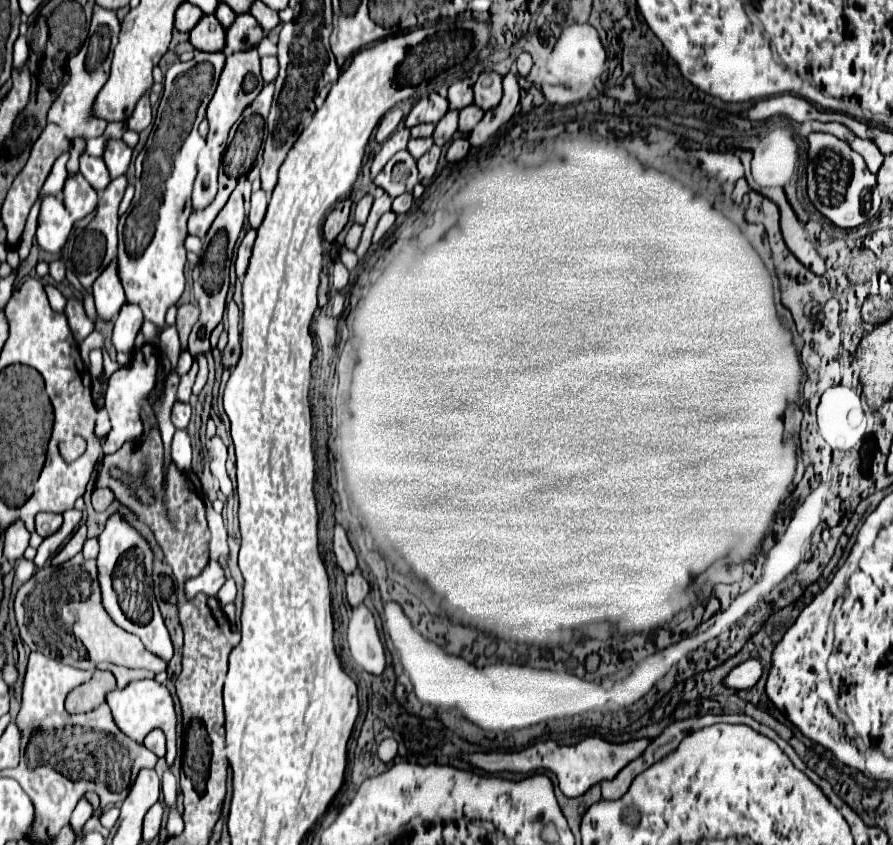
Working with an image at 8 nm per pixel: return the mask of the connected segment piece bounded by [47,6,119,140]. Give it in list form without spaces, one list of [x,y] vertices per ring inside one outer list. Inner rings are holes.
[[[101,6],[93,8],[93,18],[89,26],[89,36],[83,44],[83,48],[69,58],[69,82],[63,86],[57,102],[51,106],[47,120],[53,124],[59,124],[69,140],[83,136],[83,138],[97,138],[105,132],[107,122],[97,120],[93,116],[93,98],[97,98],[97,92],[105,86],[109,78],[109,68],[111,68],[111,58],[113,58],[113,48],[117,46],[117,36],[119,36],[119,20],[113,10],[105,10]]]

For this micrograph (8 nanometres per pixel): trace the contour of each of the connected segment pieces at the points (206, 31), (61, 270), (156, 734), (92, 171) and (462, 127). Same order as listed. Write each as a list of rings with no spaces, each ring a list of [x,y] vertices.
[[[203,16],[189,32],[191,44],[203,52],[219,52],[225,48],[225,28],[217,24],[215,16]]]
[[[55,260],[49,264],[49,276],[55,280],[55,282],[63,282],[65,278],[65,262],[63,260]]]
[[[153,730],[149,732],[149,736],[145,736],[143,746],[151,752],[155,752],[157,756],[165,756],[165,734],[161,730]]]
[[[83,154],[79,158],[79,170],[81,174],[85,176],[85,180],[95,188],[95,190],[103,190],[107,188],[107,184],[111,182],[109,178],[109,172],[105,168],[105,162],[97,156],[89,156],[89,154]]]
[[[475,104],[463,108],[463,110],[459,112],[459,132],[469,134],[469,132],[477,126],[477,122],[483,118],[483,114],[485,114],[485,112],[483,112],[481,108],[477,108]]]

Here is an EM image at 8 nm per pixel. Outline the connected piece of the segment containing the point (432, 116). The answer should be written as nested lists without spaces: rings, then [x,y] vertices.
[[[433,92],[413,108],[411,116],[417,122],[439,122],[447,110],[449,110],[449,100]]]

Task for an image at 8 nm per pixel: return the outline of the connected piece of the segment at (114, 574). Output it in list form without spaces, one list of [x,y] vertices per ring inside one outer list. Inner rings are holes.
[[[119,514],[111,516],[105,530],[99,536],[97,556],[97,574],[103,608],[105,612],[109,612],[111,620],[119,624],[125,632],[137,634],[149,652],[169,662],[173,656],[173,644],[153,596],[151,562],[153,552],[149,544],[143,540],[143,536],[135,528],[131,528]]]

